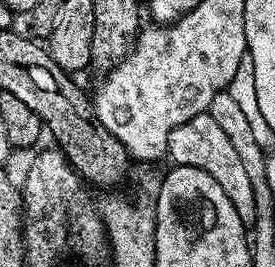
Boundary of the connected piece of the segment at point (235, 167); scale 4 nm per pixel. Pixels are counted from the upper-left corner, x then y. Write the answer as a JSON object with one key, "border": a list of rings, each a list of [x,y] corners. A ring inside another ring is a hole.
{"border":[[[207,111],[202,112],[196,118],[188,118],[172,134],[168,134],[168,146],[166,147],[169,159],[174,159],[175,165],[183,168],[199,168],[204,170],[228,194],[228,199],[232,202],[233,209],[240,216],[246,226],[253,225],[256,216],[255,199],[252,194],[252,183],[248,182],[247,173],[244,170],[243,163],[240,162],[239,155],[228,142],[227,134],[220,130],[215,119],[211,118]]]}

